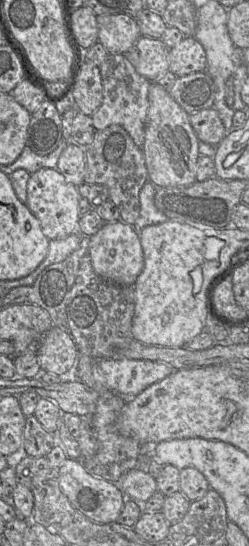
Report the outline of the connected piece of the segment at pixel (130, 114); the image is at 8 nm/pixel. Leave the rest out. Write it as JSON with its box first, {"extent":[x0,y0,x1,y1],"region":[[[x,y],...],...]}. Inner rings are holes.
{"extent":[92,54,151,148],"region":[[[110,54],[99,67],[103,84],[103,103],[92,116],[97,131],[111,125],[121,125],[142,148],[145,141],[146,122],[149,109],[148,93],[151,82],[140,75],[123,54]]]}

